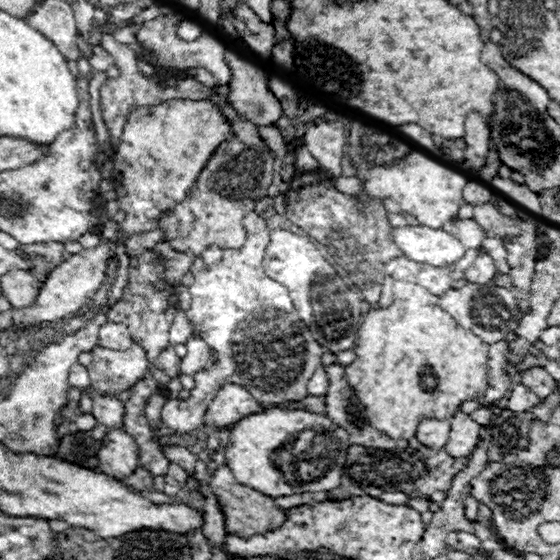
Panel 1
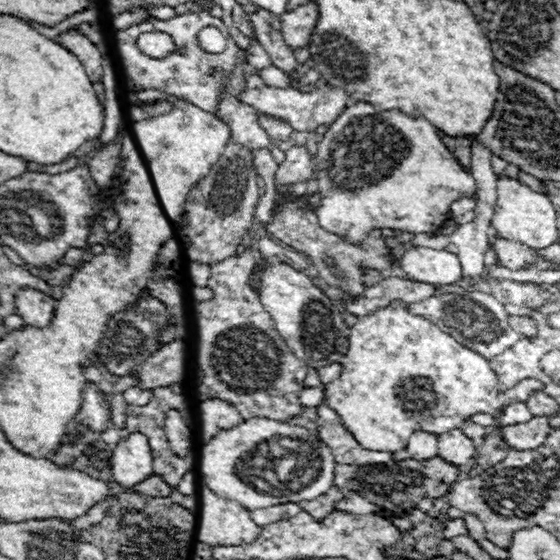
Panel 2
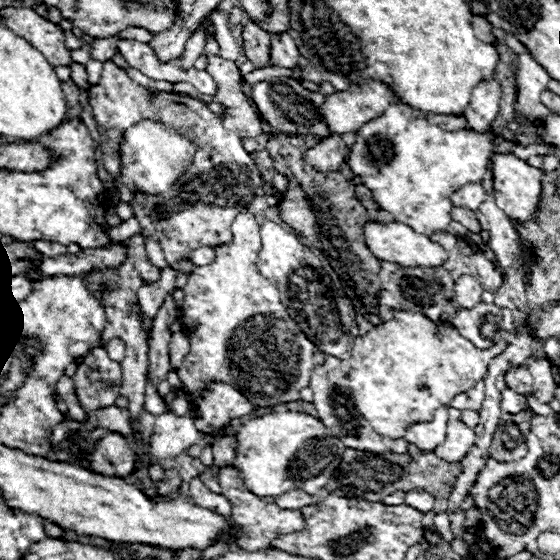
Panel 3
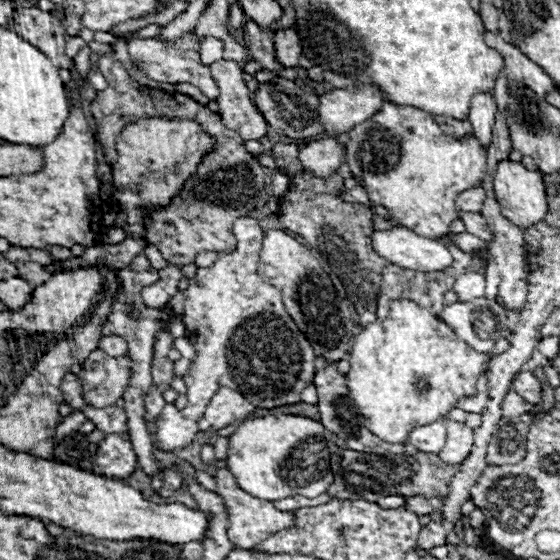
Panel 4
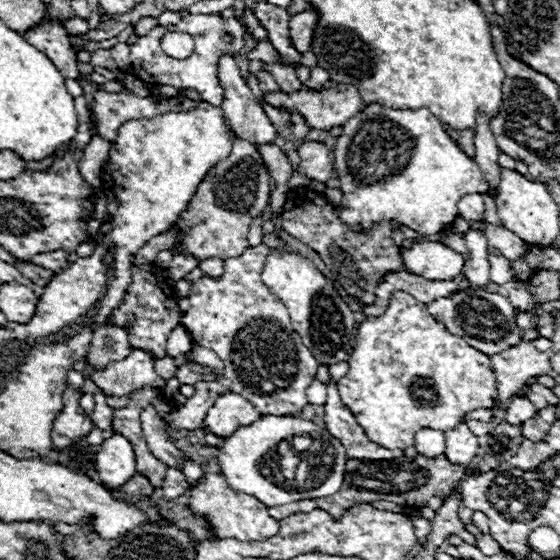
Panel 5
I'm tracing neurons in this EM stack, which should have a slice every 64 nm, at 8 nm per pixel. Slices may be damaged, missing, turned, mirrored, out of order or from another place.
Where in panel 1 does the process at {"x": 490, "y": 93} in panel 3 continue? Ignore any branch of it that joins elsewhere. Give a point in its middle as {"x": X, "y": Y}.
{"x": 477, "y": 129}

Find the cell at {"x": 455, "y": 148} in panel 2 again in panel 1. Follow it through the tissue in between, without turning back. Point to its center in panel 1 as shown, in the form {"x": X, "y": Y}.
{"x": 455, "y": 147}

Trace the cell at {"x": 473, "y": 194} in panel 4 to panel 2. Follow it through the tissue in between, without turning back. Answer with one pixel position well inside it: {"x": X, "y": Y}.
{"x": 463, "y": 211}

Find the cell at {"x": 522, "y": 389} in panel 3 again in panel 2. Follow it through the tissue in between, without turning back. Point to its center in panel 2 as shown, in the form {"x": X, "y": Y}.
{"x": 542, "y": 405}

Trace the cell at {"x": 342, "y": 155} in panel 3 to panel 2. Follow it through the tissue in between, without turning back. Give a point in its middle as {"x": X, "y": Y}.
{"x": 298, "y": 167}

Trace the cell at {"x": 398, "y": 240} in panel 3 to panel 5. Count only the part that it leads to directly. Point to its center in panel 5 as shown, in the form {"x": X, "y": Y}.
{"x": 429, "y": 260}

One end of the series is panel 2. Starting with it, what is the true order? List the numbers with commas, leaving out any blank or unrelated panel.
2, 5, 1, 4, 3

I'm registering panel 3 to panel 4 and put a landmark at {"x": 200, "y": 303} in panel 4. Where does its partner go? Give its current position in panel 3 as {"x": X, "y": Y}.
{"x": 200, "y": 303}

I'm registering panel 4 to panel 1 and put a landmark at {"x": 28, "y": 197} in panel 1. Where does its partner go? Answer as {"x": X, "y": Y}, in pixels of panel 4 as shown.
{"x": 23, "y": 205}

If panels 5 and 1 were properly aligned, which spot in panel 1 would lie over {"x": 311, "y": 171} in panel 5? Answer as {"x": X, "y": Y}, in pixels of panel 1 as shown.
{"x": 318, "y": 158}

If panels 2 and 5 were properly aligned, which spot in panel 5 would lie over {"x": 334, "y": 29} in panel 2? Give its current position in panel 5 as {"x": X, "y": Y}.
{"x": 343, "y": 28}

